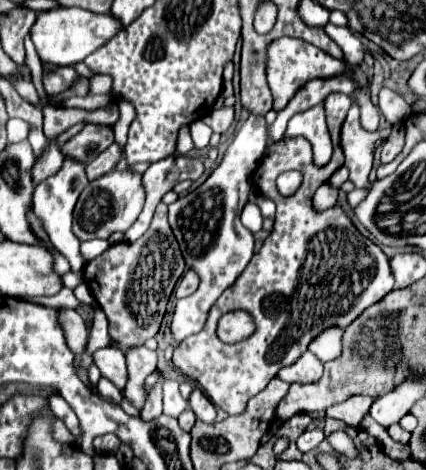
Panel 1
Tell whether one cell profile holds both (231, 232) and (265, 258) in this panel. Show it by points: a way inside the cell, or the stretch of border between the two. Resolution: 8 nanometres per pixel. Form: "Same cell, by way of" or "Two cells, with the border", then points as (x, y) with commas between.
Two cells, with the border (208, 315), (218, 297), (239, 279), (242, 271), (246, 269), (255, 254)

